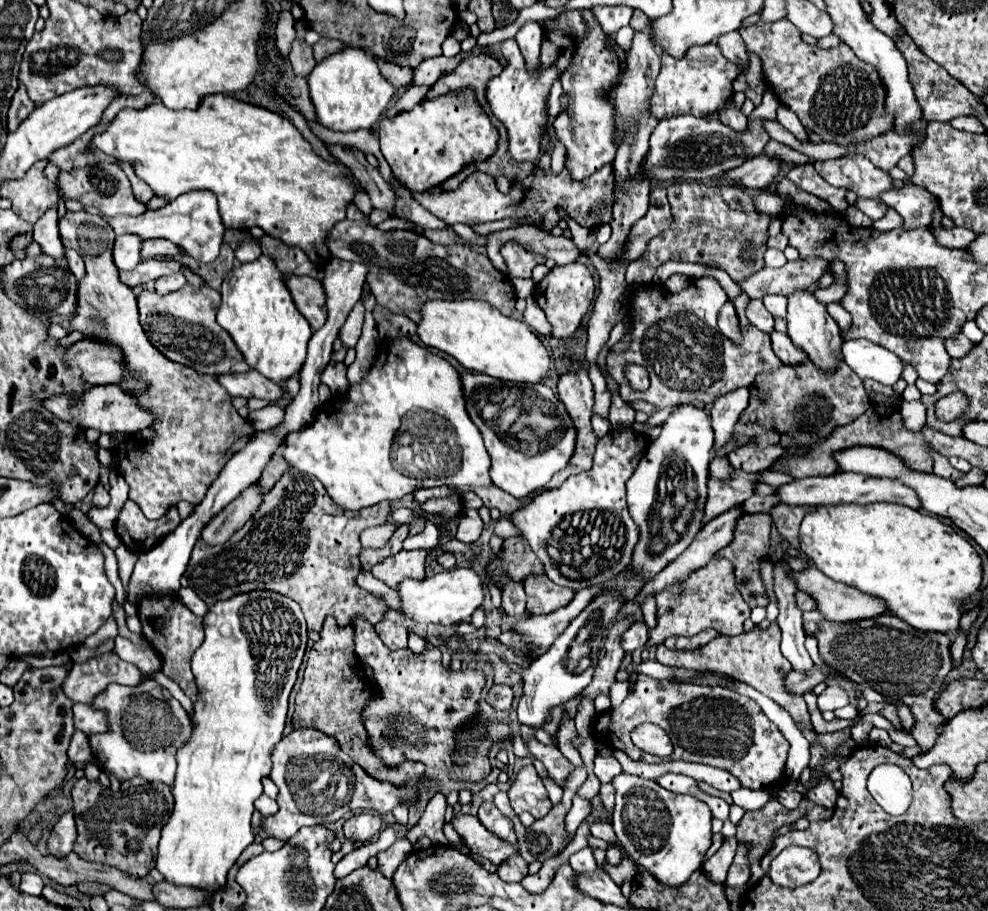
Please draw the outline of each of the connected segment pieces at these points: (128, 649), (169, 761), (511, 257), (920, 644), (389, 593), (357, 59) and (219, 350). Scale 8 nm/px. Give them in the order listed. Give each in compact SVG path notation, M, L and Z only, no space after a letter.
M118 635L114 649L116 649L116 653L118 653L124 661L134 663L134 665L136 665L142 673L146 673L148 677L162 671L162 659L160 659L158 651L156 651L144 637L142 637L142 645L136 645L136 643L132 643L130 639Z
M144 679L140 687L108 687L94 699L94 707L106 707L112 731L104 735L90 735L90 747L106 771L118 781L130 777L144 777L146 781L174 783L176 775L176 747L188 739L190 717L182 705L156 681Z
M508 241L501 248L500 253L504 261L506 261L506 265L508 265L510 275L512 277L522 277L522 279L530 279L532 277L532 269L546 261L544 255L528 251L516 241Z
M884 615L884 619L868 619L856 623L812 621L804 623L804 629L808 629L818 639L820 657L828 659L832 667L840 667L848 679L856 681L860 687L872 687L884 697L902 699L910 707L916 717L916 727L910 731L910 735L914 735L918 741L918 747L912 749L914 757L934 747L936 735L948 723L940 719L932 707L934 693L940 693L946 675L954 669L950 657L952 641L948 633L914 629L896 615Z
M360 571L358 577L356 577L356 583L358 583L362 589L366 589L366 591L384 597L386 603L388 603L392 609L396 607L396 599L400 599L400 595L398 595L396 591L392 591L392 589L390 589L388 585L384 585L384 583L380 583L380 579L376 579L370 571Z
M344 47L342 51L316 63L308 75L310 95L318 113L318 123L334 131L370 129L380 121L380 115L394 97L394 85L382 77L376 57L360 47Z
M208 285L204 287L182 287L168 295L158 295L156 291L140 291L138 309L140 325L154 347L174 363L196 369L208 375L244 373L250 371L248 363L242 359L232 337L216 323L216 313L220 307L220 293Z

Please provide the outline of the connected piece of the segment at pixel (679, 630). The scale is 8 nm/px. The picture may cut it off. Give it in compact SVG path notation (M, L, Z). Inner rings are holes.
M712 557L704 567L692 571L684 581L678 581L672 587L666 587L664 591L660 591L656 595L656 603L658 603L658 617L656 617L658 625L650 631L646 649L650 645L664 643L664 639L668 639L672 635L696 635L710 627L716 629L720 635L740 635L744 621L750 617L750 607L748 607L748 603L744 603L740 591L736 589L736 583L734 583L734 565L728 559L718 559L718 557Z

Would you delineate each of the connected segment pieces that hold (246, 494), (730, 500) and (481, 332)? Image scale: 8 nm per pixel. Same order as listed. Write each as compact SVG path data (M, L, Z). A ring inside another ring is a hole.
M252 483L250 487L246 487L230 505L226 505L218 515L214 515L210 519L210 523L202 531L202 539L212 545L226 543L228 535L232 535L232 531L238 531L240 527L244 527L244 523L260 507L260 503L262 503L260 491L262 491L260 483Z
M734 471L728 481L720 481L720 479L710 477L702 525L706 525L714 517L718 517L718 515L726 513L728 509L742 505L746 499L750 499L756 491L756 483L760 481L760 477L762 477L762 471L758 471L758 473Z
M426 301L420 307L420 323L416 333L420 341L454 357L464 369L484 373L502 381L514 383L540 383L548 369L550 357L540 339L528 329L526 323L504 317L496 307L484 301Z

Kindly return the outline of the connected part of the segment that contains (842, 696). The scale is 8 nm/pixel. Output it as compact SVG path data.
M834 683L828 685L820 695L818 695L818 709L820 711L834 711L838 707L844 707L850 703L849 696L842 685Z

